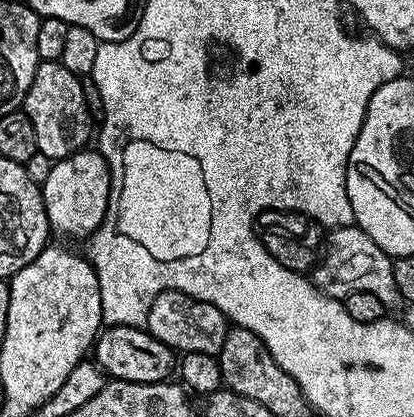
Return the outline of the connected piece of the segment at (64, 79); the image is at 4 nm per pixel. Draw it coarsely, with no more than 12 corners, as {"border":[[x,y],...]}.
{"border":[[43,61],[24,116],[38,153],[61,161],[90,137],[83,78]]}

